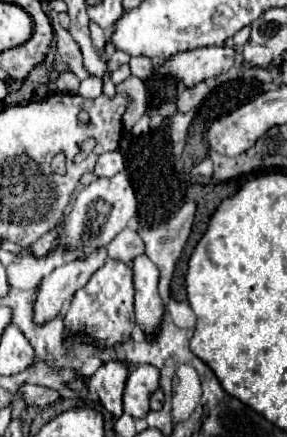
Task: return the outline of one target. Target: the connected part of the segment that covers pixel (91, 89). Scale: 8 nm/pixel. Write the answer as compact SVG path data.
M97 78L83 80L81 88L79 88L79 96L83 96L83 98L97 98L97 96L101 96L101 80L97 80Z

